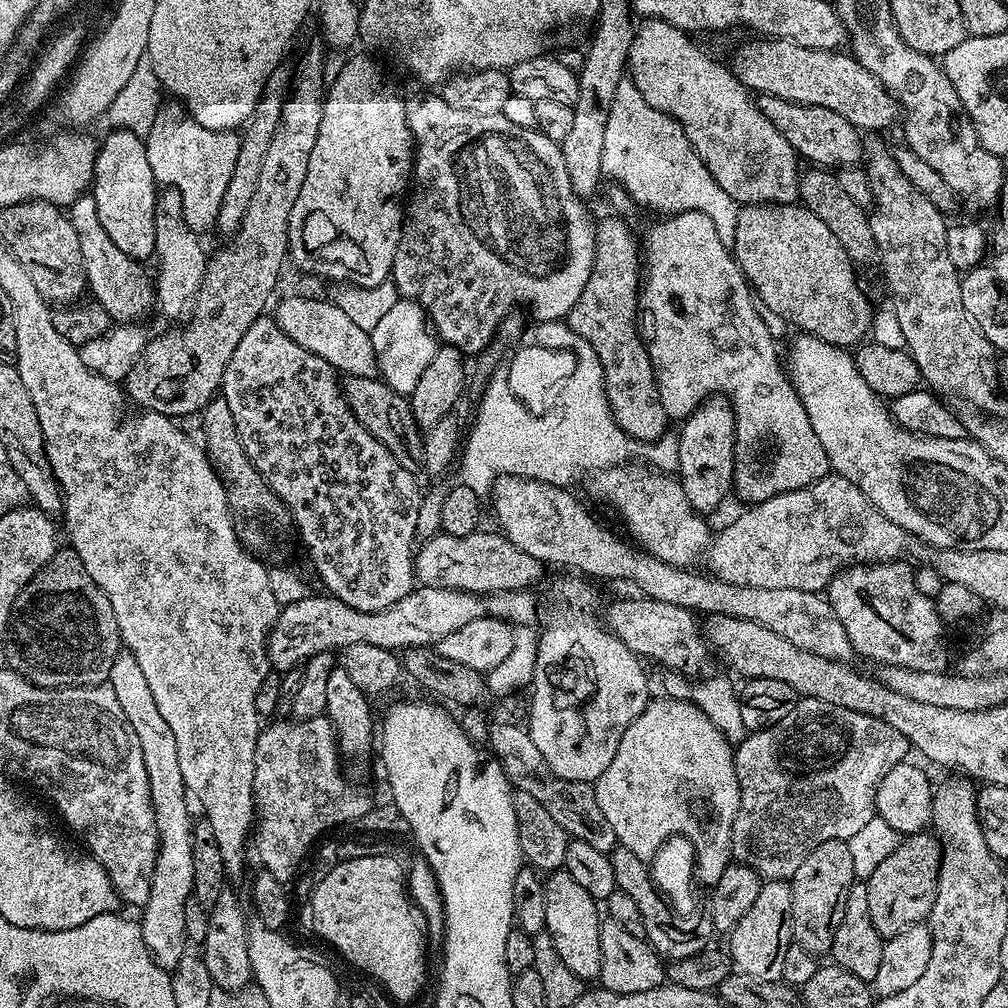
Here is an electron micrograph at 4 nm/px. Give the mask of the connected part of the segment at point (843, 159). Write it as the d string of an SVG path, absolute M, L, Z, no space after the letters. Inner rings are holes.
M761 95L758 103L760 112L790 142L796 155L808 160L812 166L823 166L828 170L839 170L845 166L856 166L861 163L866 148L860 144L861 133L842 114L834 110L826 110L826 106L810 106L783 100L777 96ZM820 164L820 165L816 165Z

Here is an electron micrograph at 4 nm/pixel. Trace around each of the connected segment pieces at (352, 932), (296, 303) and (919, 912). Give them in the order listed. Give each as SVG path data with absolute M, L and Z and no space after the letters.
M356 856L353 860L341 859L333 864L331 870L323 876L310 893L312 899L312 924L316 927L316 932L328 944L333 944L350 963L356 968L361 968L368 976L373 976L390 995L396 1000L412 1000L424 988L424 975L428 972L428 950L429 945L426 943L425 925L422 923L420 912L413 904L409 895L408 881L406 879L405 865L400 865L392 856Z
M290 296L277 306L274 319L289 338L325 358L339 373L347 377L377 377L379 364L373 352L371 333L355 325L346 312L331 300Z
M928 830L905 835L897 843L894 854L880 863L878 870L874 870L866 881L866 902L870 902L870 922L874 922L874 930L887 938L912 924L927 921L934 906L939 873L939 839Z

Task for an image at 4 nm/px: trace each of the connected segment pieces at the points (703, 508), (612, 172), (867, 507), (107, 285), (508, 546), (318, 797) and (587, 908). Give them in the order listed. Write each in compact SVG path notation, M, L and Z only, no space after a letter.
M716 394L707 402L701 403L700 407L683 421L684 424L678 431L678 479L690 506L701 514L709 514L724 499L728 492L733 491L732 483L732 459L734 458L734 446L736 445L736 426L732 423L732 409L725 397Z
M630 78L618 82L614 106L610 106L610 122L606 122L606 139L602 149L602 170L605 177L617 176L625 193L631 199L633 196L642 207L653 208L660 212L656 214L664 216L683 212L706 214L706 218L714 222L718 238L722 238L722 242L729 246L734 242L734 230L738 230L741 205L730 198L730 194L726 194L726 190L718 186L718 182L714 182L714 174L706 170L702 158L698 158L694 146L690 146L680 123L673 116L667 116L662 110L650 106L650 102L642 98L638 86Z
M829 474L818 482L798 490L779 492L774 498L753 503L737 520L732 520L720 533L711 537L706 561L711 575L731 584L758 586L762 590L806 590L823 593L828 583L843 568L857 562L904 560L914 545L914 538L902 526L890 522L869 502L866 494L846 478Z
M90 194L82 195L73 202L66 215L78 233L78 243L82 245L82 258L88 279L87 291L91 299L97 300L114 322L131 324L143 321L143 316L154 308L154 280L151 275L148 277L145 265L122 254L122 250L114 246L114 241L108 237L98 219L98 206Z
M477 530L465 536L451 536L440 532L435 536L429 536L415 549L414 552L414 576L423 587L445 588L446 590L462 590L463 592L523 592L531 589L543 578L546 566L538 558L526 554L526 550L518 550L514 542L510 542L507 536L499 531L484 532Z
M327 715L315 716L314 718L306 718L305 720L297 720L292 718L280 718L269 726L261 727L260 736L256 739L256 769L254 770L254 790L252 791L254 797L254 812L258 817L258 830L260 826L260 833L255 833L254 848L260 851L260 860L263 871L274 874L274 878L283 880L285 882L295 881L298 873L301 871L302 865L305 863L304 855L308 852L308 847L323 834L327 828L336 828L339 824L351 825L358 820L362 815L370 811L374 806L374 800L368 797L368 792L364 788L356 789L350 781L344 777L344 772L340 769L342 765L342 757L340 755L340 747L336 745L336 727L328 720Z
M563 870L547 873L544 880L546 894L546 926L544 931L550 934L554 950L558 950L562 962L578 978L585 982L599 981L602 970L602 942L598 942L598 930L602 919L601 905L586 894L586 889L574 882L570 874Z

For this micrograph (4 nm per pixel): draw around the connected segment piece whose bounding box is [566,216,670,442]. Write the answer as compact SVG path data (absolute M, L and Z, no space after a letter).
M612 216L609 220L599 221L596 224L596 253L594 254L594 266L590 270L590 278L586 282L586 290L582 290L582 298L573 306L566 317L569 328L574 330L598 354L598 358L604 367L604 389L608 405L613 418L618 422L620 429L630 439L637 442L656 442L669 431L670 418L662 406L662 398L658 394L656 375L652 369L650 358L644 349L644 343L640 337L638 323L638 293L642 287L642 248L632 237L628 224L618 217Z

